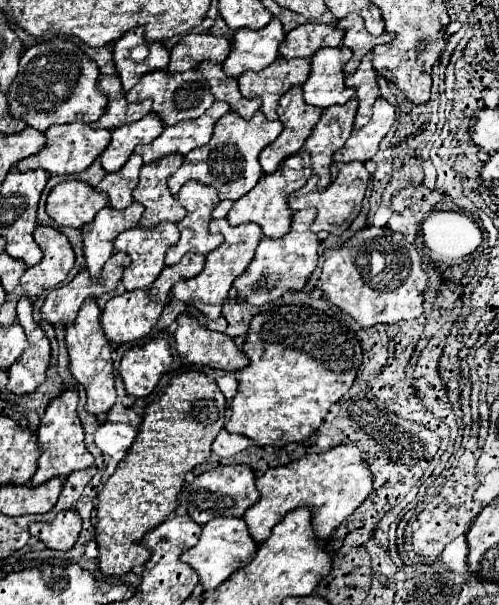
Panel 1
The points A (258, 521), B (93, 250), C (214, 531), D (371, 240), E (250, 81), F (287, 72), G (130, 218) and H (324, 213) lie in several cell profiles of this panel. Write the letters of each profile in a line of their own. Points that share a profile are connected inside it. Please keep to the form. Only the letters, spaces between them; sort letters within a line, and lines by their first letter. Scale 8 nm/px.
A
B G
C
D
E F
H

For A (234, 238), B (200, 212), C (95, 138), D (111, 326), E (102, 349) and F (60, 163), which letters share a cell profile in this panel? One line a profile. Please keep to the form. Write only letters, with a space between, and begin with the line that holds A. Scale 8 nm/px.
A
B
C F
D
E

